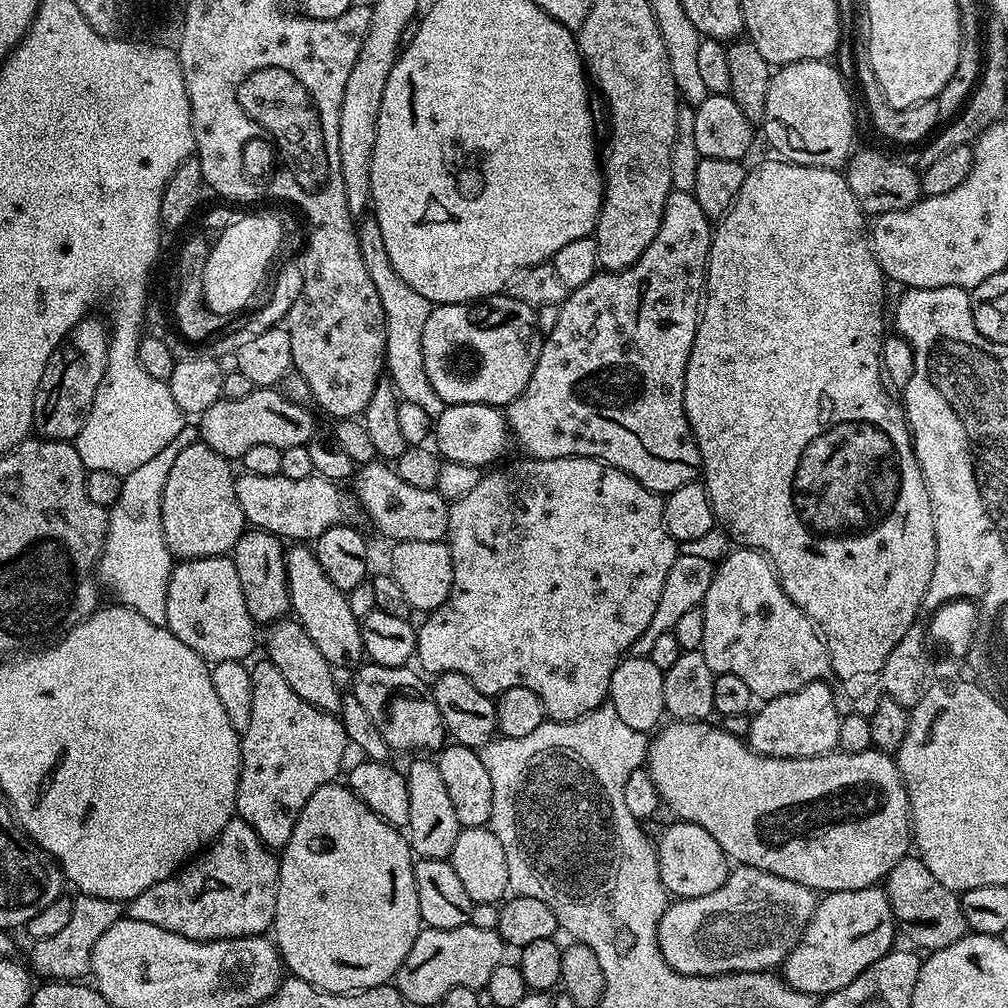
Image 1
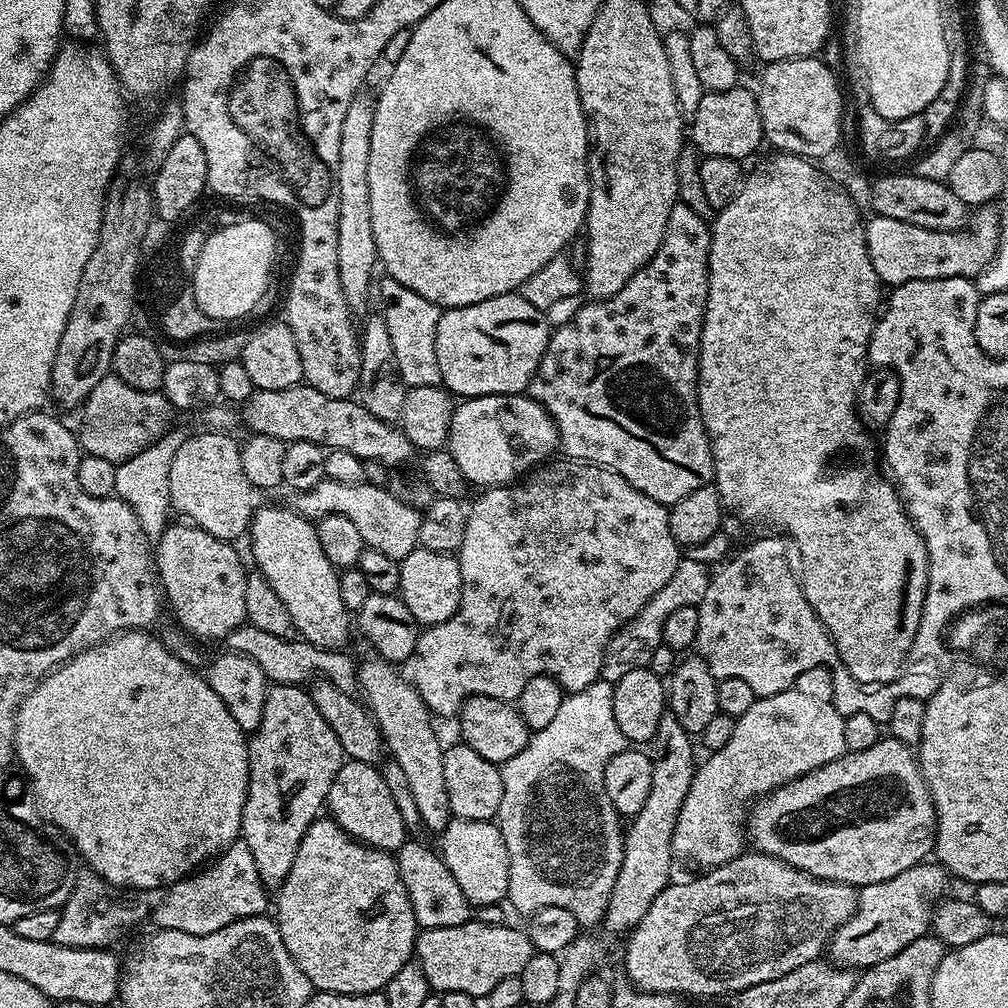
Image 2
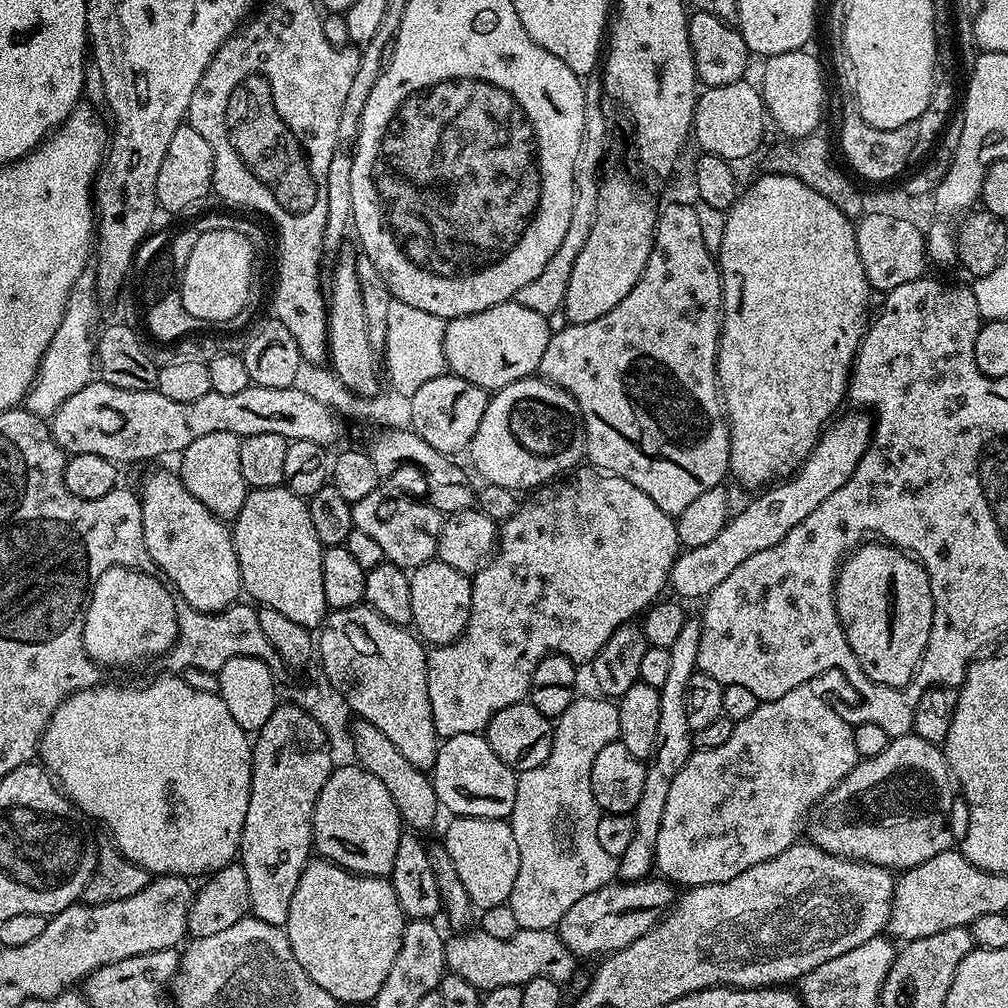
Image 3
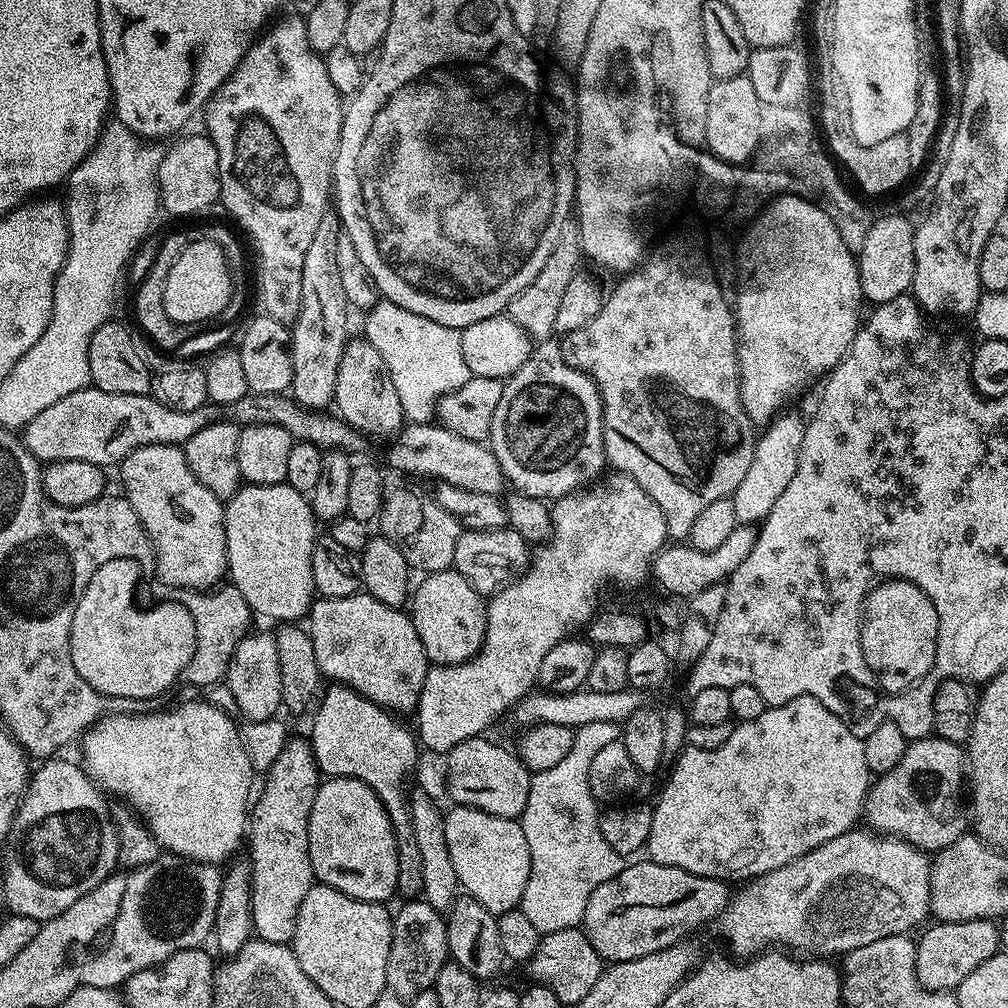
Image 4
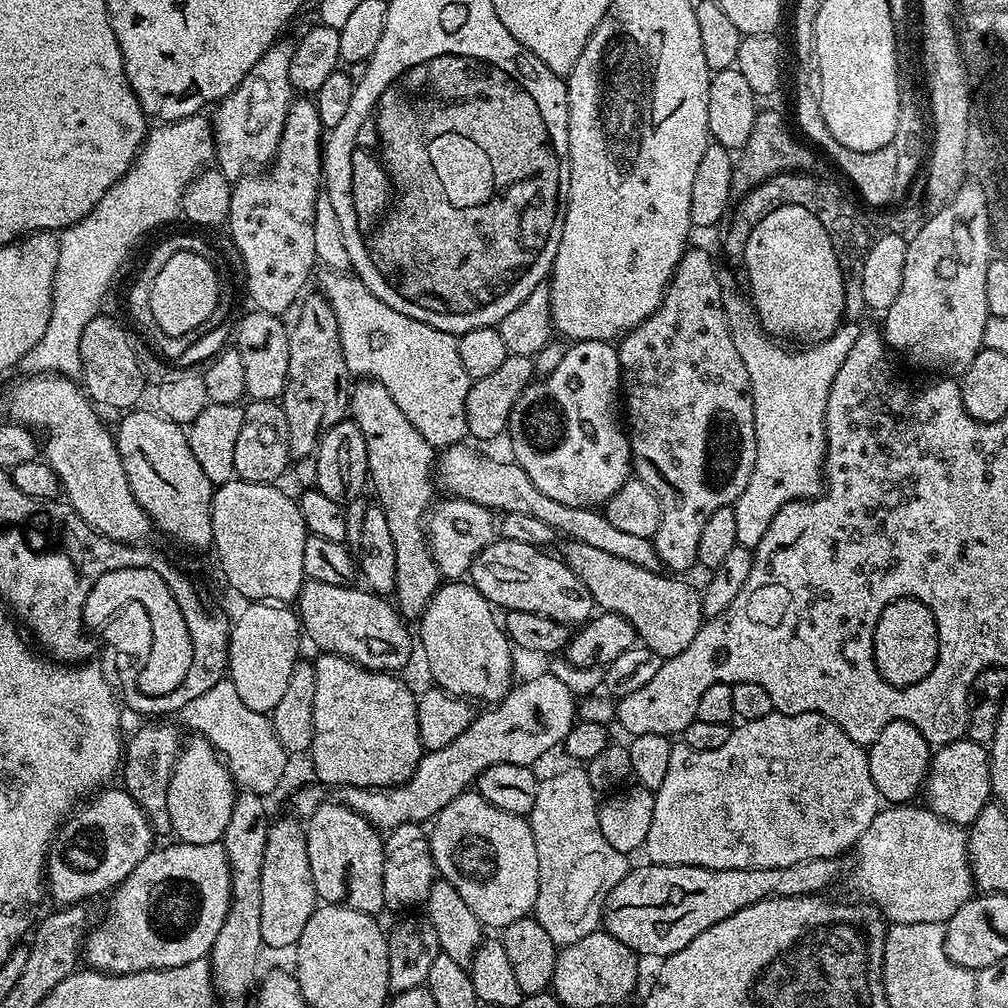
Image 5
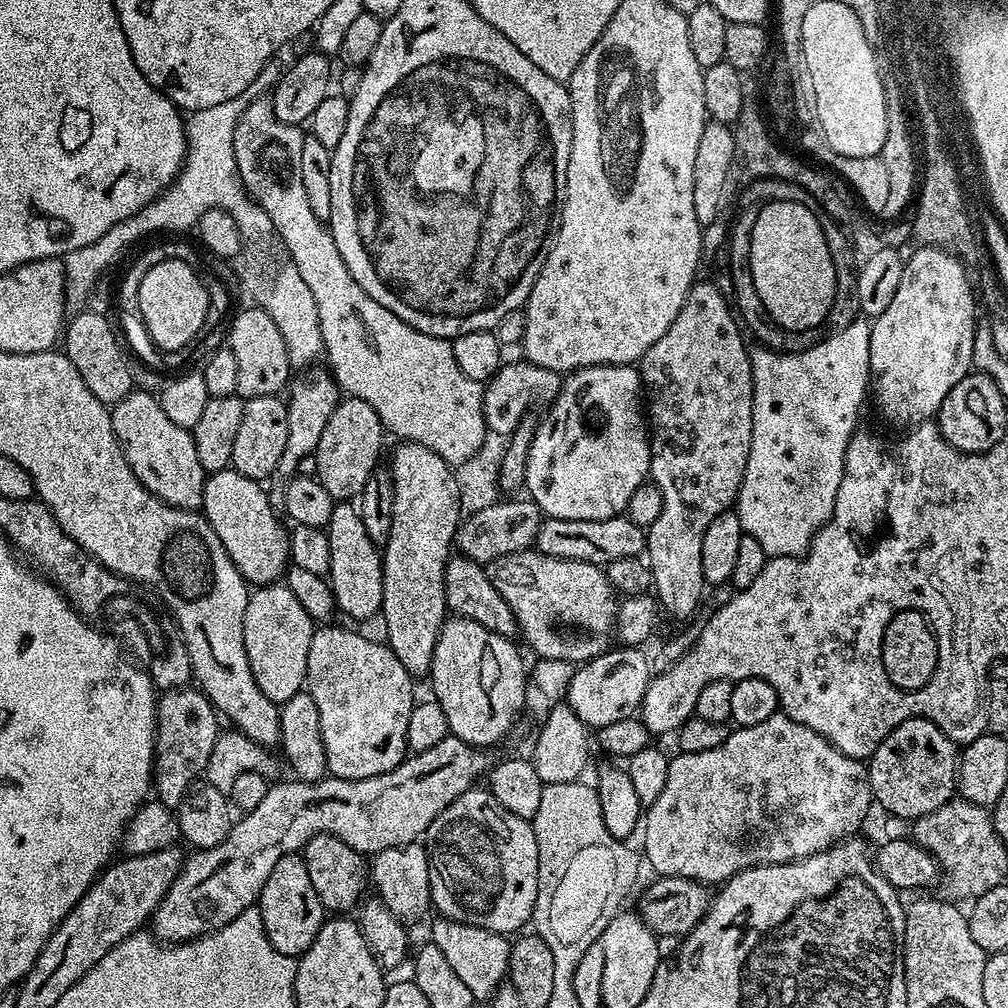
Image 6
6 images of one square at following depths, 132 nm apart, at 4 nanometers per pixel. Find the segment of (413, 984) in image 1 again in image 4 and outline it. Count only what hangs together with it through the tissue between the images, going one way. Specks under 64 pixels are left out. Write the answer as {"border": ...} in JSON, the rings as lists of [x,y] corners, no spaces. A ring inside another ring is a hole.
{"border":[[[580,926],[543,933],[538,950],[534,950],[531,960],[526,964],[526,969],[528,968],[529,974],[533,976],[531,979],[543,988],[554,990],[554,994],[558,994],[561,1005],[564,1006],[582,1002],[582,998],[590,994],[594,982],[598,982],[605,967],[605,961],[601,960],[598,950],[590,946],[590,938]]]}

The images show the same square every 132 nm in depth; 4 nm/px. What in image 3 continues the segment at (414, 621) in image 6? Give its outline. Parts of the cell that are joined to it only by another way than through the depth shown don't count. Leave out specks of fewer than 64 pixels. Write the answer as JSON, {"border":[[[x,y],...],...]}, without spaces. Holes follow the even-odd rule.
{"border":[[[348,246],[340,248],[335,257],[336,265],[332,268],[332,290],[326,296],[328,305],[328,352],[330,359],[330,368],[336,376],[345,383],[345,385],[357,396],[374,396],[381,391],[380,380],[382,384],[382,368],[378,362],[378,350],[370,346],[370,334],[366,331],[366,306],[362,306],[362,285],[358,282],[358,270],[356,269],[355,251],[351,252]]]}

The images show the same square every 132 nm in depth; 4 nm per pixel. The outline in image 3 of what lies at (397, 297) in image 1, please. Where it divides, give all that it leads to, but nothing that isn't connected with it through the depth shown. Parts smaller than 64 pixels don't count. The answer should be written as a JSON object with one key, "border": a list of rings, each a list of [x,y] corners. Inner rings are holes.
{"border":[[[393,299],[390,302],[388,325],[386,325],[386,342],[382,349],[386,367],[386,380],[390,388],[400,394],[412,397],[414,390],[419,390],[423,384],[430,382],[430,378],[445,375],[448,362],[444,353],[444,325],[445,321],[434,314],[426,314],[426,310],[417,310],[415,306],[406,306],[406,302]]]}

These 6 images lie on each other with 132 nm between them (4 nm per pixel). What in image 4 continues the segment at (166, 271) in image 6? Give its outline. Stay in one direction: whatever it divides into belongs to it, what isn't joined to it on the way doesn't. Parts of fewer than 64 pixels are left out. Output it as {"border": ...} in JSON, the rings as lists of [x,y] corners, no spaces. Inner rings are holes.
{"border":[[[196,238],[196,241],[185,243],[184,249],[178,254],[178,262],[167,275],[165,288],[165,310],[170,319],[176,323],[207,325],[207,320],[223,317],[224,308],[230,302],[232,294],[231,274],[227,268],[227,255],[214,240]]]}

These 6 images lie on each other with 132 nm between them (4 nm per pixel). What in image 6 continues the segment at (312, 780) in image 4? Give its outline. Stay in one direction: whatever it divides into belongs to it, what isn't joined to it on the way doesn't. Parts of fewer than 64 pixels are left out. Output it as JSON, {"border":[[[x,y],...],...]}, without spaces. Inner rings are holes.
{"border":[[[300,854],[283,856],[274,862],[274,870],[270,870],[270,878],[266,878],[266,886],[262,886],[260,891],[258,907],[270,946],[282,954],[297,958],[303,956],[312,945],[326,919],[326,909],[314,890],[314,882],[310,882],[306,862]]]}

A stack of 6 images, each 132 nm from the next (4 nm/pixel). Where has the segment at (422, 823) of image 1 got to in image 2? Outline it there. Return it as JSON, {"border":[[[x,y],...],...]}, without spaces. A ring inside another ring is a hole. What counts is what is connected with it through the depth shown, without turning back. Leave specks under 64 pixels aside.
{"border":[[[379,658],[371,659],[361,659],[358,664],[358,688],[363,703],[380,727],[387,755],[396,760],[398,766],[402,766],[406,782],[410,782],[418,811],[422,813],[422,822],[426,822],[429,833],[443,833],[453,815],[450,810],[450,794],[446,794],[446,777],[442,775],[445,745],[440,744],[440,736],[432,725],[434,717],[426,702],[422,702],[415,684],[405,673],[404,676],[400,673],[401,669],[397,665]]]}

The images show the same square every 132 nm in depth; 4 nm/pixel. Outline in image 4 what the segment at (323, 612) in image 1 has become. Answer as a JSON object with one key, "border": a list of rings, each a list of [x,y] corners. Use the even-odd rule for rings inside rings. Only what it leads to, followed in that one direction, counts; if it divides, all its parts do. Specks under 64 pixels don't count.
{"border":[[[245,483],[224,504],[226,526],[226,554],[228,555],[227,579],[231,587],[242,594],[257,617],[269,616],[275,622],[300,622],[312,609],[317,595],[314,586],[314,570],[310,570],[310,554],[316,545],[318,521],[309,497],[292,489],[288,483],[249,484]]]}

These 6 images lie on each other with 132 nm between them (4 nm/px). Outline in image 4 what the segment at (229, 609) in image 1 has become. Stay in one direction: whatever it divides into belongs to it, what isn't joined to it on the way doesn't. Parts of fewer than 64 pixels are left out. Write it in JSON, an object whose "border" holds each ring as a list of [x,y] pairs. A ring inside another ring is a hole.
{"border":[[[147,444],[141,448],[136,448],[129,456],[120,461],[118,471],[120,471],[120,480],[124,483],[124,489],[122,489],[123,495],[130,502],[130,506],[134,506],[134,514],[138,514],[138,518],[144,524],[148,539],[152,541],[152,548],[156,552],[155,571],[160,571],[161,578],[172,588],[200,588],[199,590],[211,590],[217,587],[225,579],[228,570],[224,504],[214,494],[210,494],[210,490],[206,490],[206,486],[202,486],[202,482],[198,482],[198,478],[194,478],[194,470],[190,470],[190,466],[186,462],[183,447],[175,444]]]}

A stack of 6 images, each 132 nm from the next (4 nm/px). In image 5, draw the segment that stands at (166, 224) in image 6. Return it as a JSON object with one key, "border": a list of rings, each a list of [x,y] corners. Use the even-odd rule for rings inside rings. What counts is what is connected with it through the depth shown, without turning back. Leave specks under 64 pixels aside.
{"border":[[[197,114],[181,120],[161,123],[144,138],[136,161],[126,174],[102,198],[90,214],[63,229],[58,239],[58,266],[52,287],[52,317],[46,331],[38,338],[38,346],[21,358],[18,368],[28,376],[55,374],[76,378],[82,366],[82,330],[100,315],[102,294],[114,283],[128,251],[147,232],[160,228],[181,215],[180,203],[195,176],[213,163],[216,143],[212,137],[212,121]]]}

